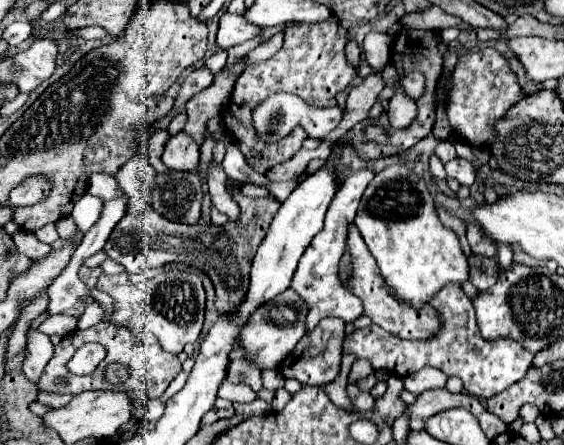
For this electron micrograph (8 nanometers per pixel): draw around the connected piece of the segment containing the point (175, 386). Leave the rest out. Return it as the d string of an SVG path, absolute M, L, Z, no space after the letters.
M185 371L179 372L177 377L169 384L163 395L160 397L163 403L166 403L169 398L179 392L187 381L188 373Z

